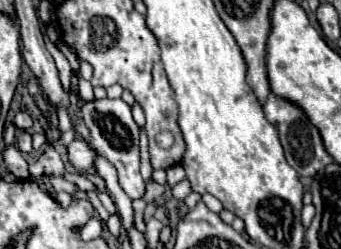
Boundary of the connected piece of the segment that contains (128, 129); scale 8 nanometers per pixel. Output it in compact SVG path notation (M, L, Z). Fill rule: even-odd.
M102 99L86 103L82 107L82 117L90 129L94 149L104 155L116 169L122 189L130 199L140 199L146 193L146 183L140 175L140 149L138 149L138 125L132 119L130 107L122 99Z

